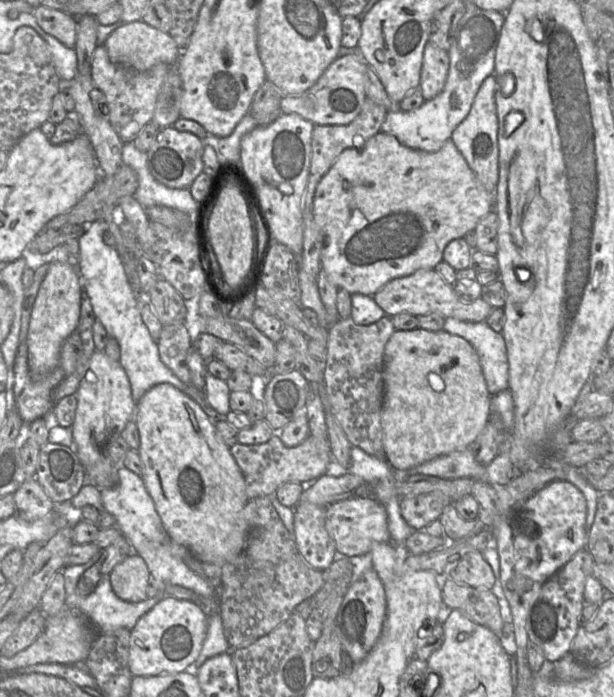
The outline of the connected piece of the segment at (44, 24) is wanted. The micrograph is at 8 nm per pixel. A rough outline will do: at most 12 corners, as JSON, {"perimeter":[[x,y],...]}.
{"perimeter":[[40,5],[38,25],[66,47],[74,48],[77,18]]}

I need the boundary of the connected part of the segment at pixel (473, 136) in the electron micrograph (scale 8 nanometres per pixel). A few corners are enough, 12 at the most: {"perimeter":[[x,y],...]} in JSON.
{"perimeter":[[496,77],[482,82],[451,140],[483,187],[498,182]]}

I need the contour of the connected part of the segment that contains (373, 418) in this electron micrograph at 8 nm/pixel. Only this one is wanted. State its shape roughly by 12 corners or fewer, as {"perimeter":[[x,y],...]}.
{"perimeter":[[392,316],[328,329],[324,385],[351,446],[385,459]]}

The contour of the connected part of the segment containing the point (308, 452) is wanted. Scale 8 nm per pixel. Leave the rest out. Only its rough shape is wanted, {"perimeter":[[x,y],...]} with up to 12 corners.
{"perimeter":[[272,435],[237,442],[230,452],[248,500],[287,482],[304,490],[324,475],[328,438],[295,447]]}

